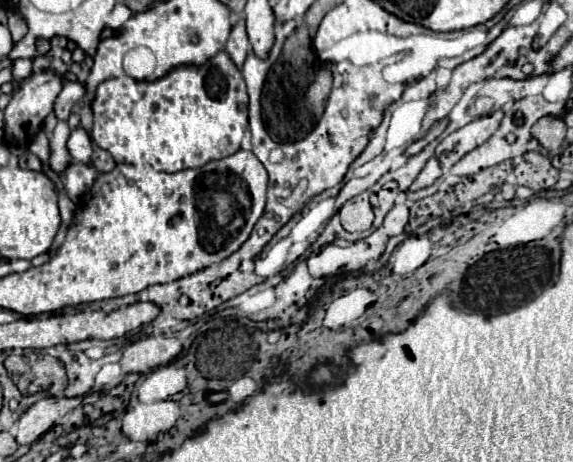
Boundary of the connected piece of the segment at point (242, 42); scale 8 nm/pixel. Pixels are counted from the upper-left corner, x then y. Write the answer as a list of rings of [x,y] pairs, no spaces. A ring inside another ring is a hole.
[[[243,19],[233,25],[225,51],[227,51],[227,55],[231,57],[231,61],[237,65],[237,69],[241,69],[241,67],[243,67],[243,61],[245,61],[245,57],[247,57],[247,53],[249,53],[247,33],[243,33]]]

